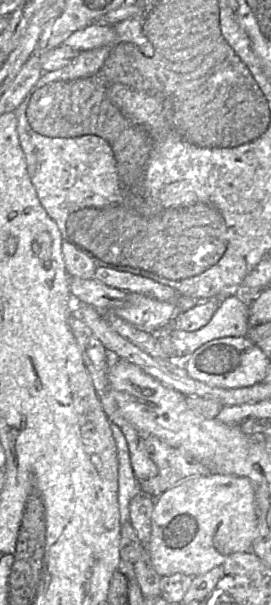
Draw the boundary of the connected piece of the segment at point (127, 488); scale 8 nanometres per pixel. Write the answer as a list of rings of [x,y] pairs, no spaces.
[[[110,421],[110,429],[116,444],[118,458],[118,505],[121,525],[130,522],[129,506],[132,498],[142,492],[139,481],[134,476],[128,445],[121,429]]]

